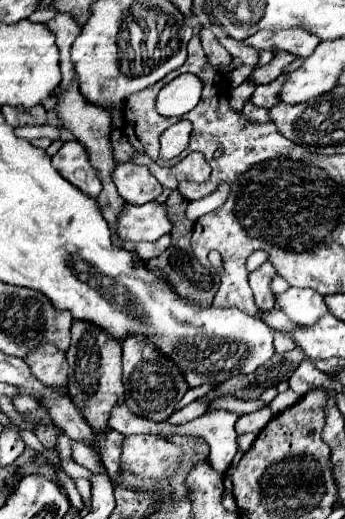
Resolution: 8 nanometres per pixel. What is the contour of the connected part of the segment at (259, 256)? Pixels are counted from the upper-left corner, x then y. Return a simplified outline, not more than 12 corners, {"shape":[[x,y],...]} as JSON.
{"shape":[[264,250],[252,252],[246,262],[246,268],[252,270],[260,268],[268,254]]}

